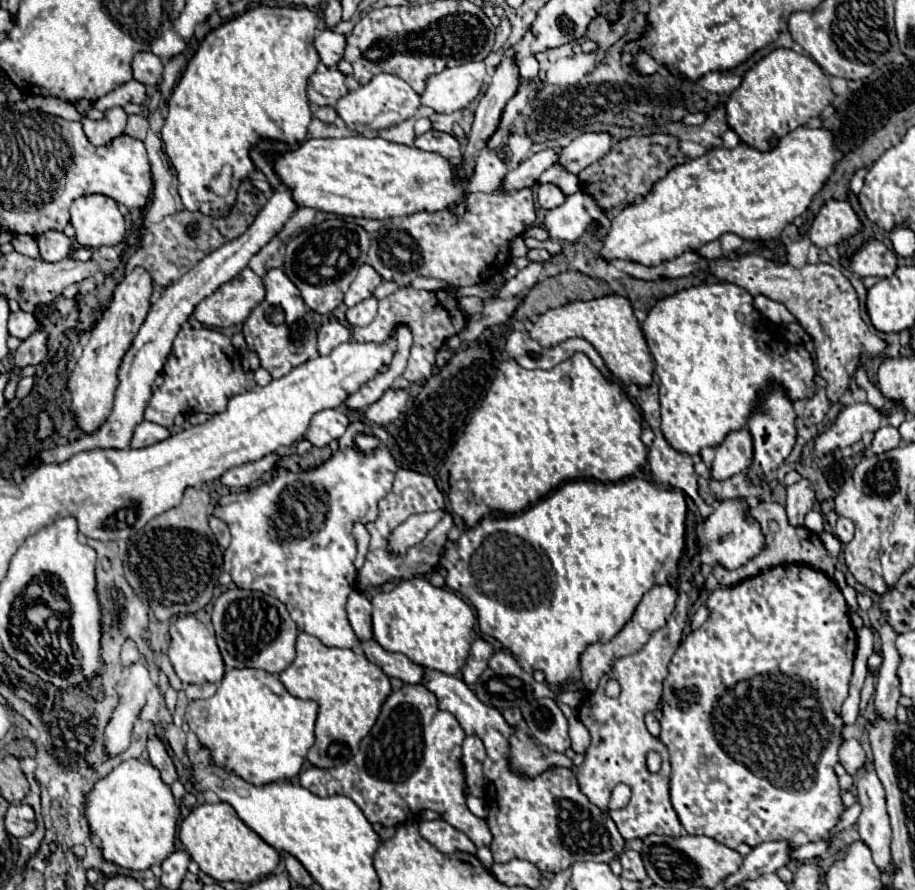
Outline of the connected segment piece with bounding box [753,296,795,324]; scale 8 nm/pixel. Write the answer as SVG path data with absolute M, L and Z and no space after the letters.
M757 296L753 304L755 304L755 308L757 308L763 316L767 316L769 320L773 320L775 324L793 324L793 322L795 322L795 316L793 316L783 304L773 302L773 300L769 300L767 296Z

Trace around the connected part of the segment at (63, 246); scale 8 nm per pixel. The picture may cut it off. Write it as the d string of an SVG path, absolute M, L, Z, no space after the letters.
M45 232L37 238L41 258L45 262L59 262L71 254L71 240L63 232Z

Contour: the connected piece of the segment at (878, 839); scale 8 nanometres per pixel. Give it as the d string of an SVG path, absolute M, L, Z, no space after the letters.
M865 764L857 774L857 800L863 806L863 812L859 816L859 834L861 842L865 842L873 854L873 862L881 872L895 874L895 866L891 860L889 840L891 840L891 826L889 826L889 814L885 806L885 788L881 786L881 780L877 778L875 766Z

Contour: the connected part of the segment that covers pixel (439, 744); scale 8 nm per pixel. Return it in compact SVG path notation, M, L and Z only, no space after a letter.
M405 684L403 688L395 690L385 700L375 726L361 740L361 748L349 764L343 764L343 766L331 768L331 770L309 768L309 770L301 772L301 786L311 790L317 796L327 796L333 792L343 794L343 796L351 796L351 800L361 808L361 812L365 814L365 818L371 824L381 822L383 826L399 826L401 822L409 820L407 816L417 818L417 812L437 810L443 816L443 820L447 820L457 830L465 832L477 848L489 846L491 844L491 832L487 828L487 822L469 812L469 808L465 804L465 796L463 796L465 774L463 774L463 768L459 764L463 738L465 738L465 732L461 730L457 718L449 712L439 710L435 696L425 686Z

